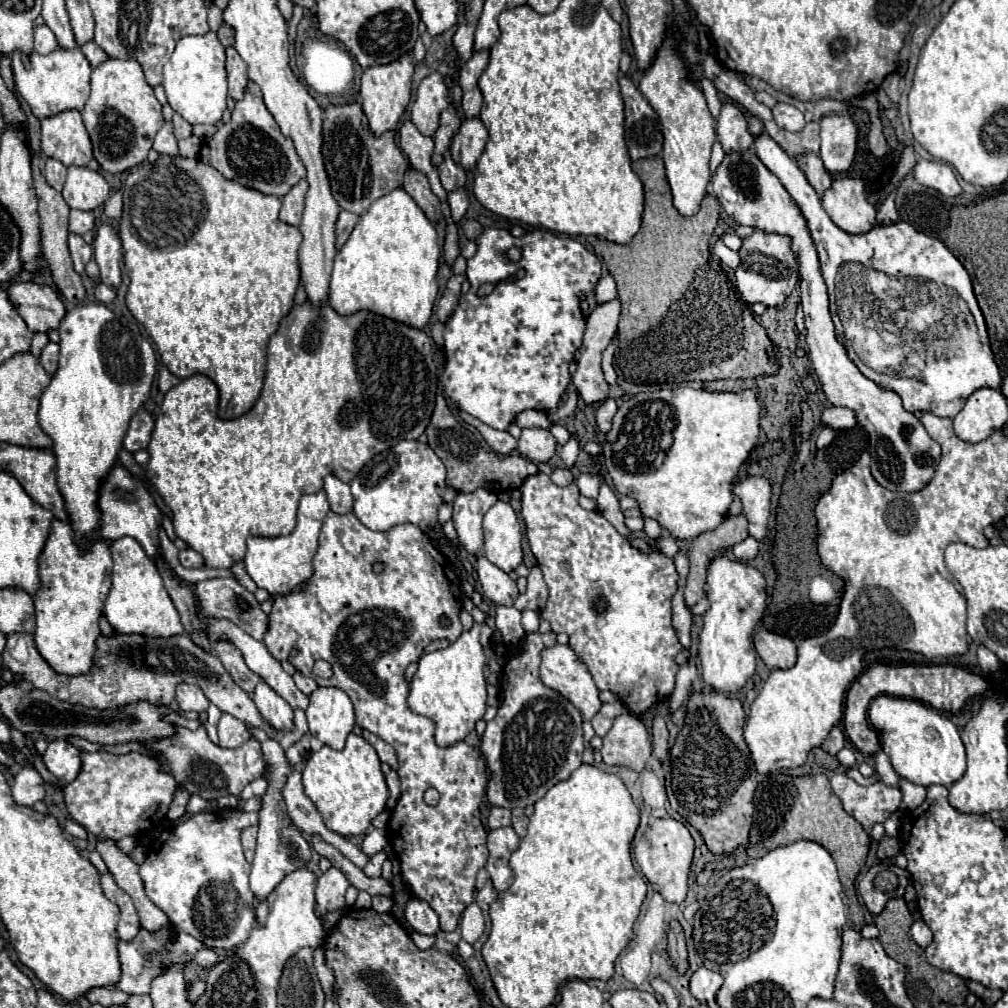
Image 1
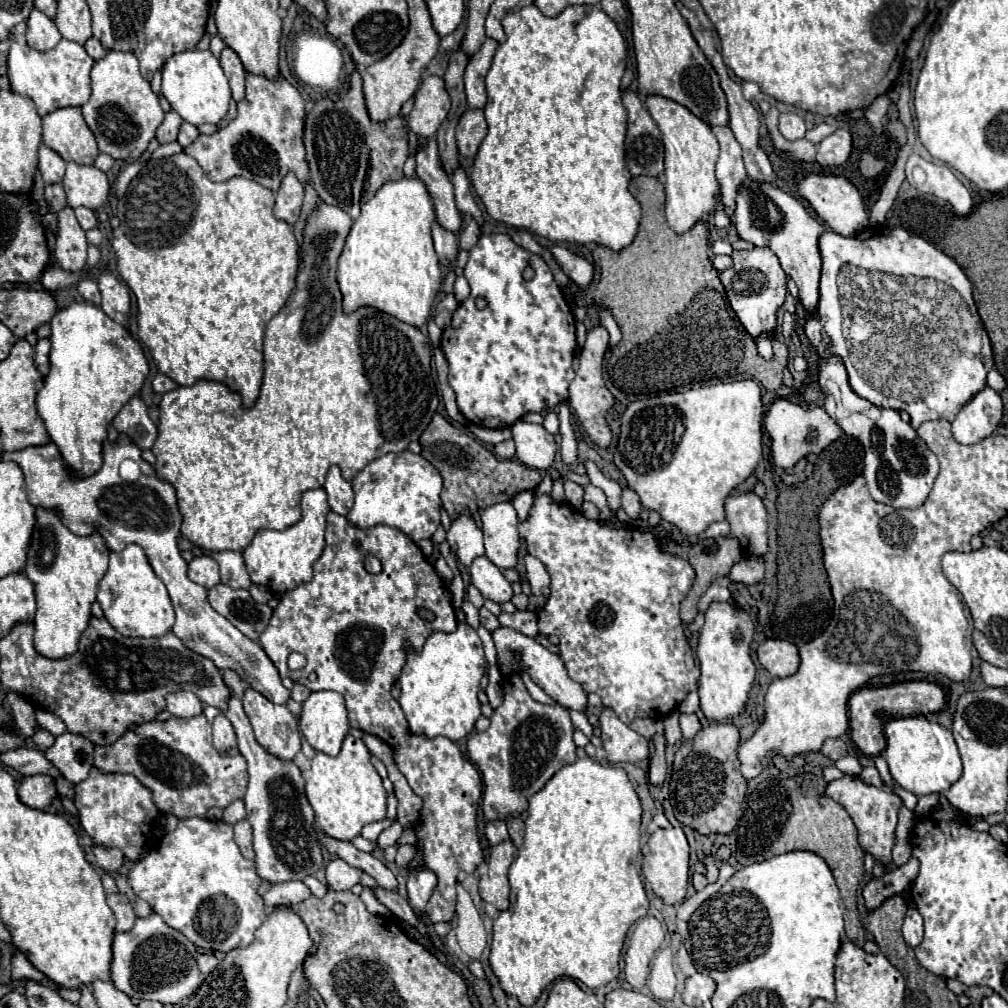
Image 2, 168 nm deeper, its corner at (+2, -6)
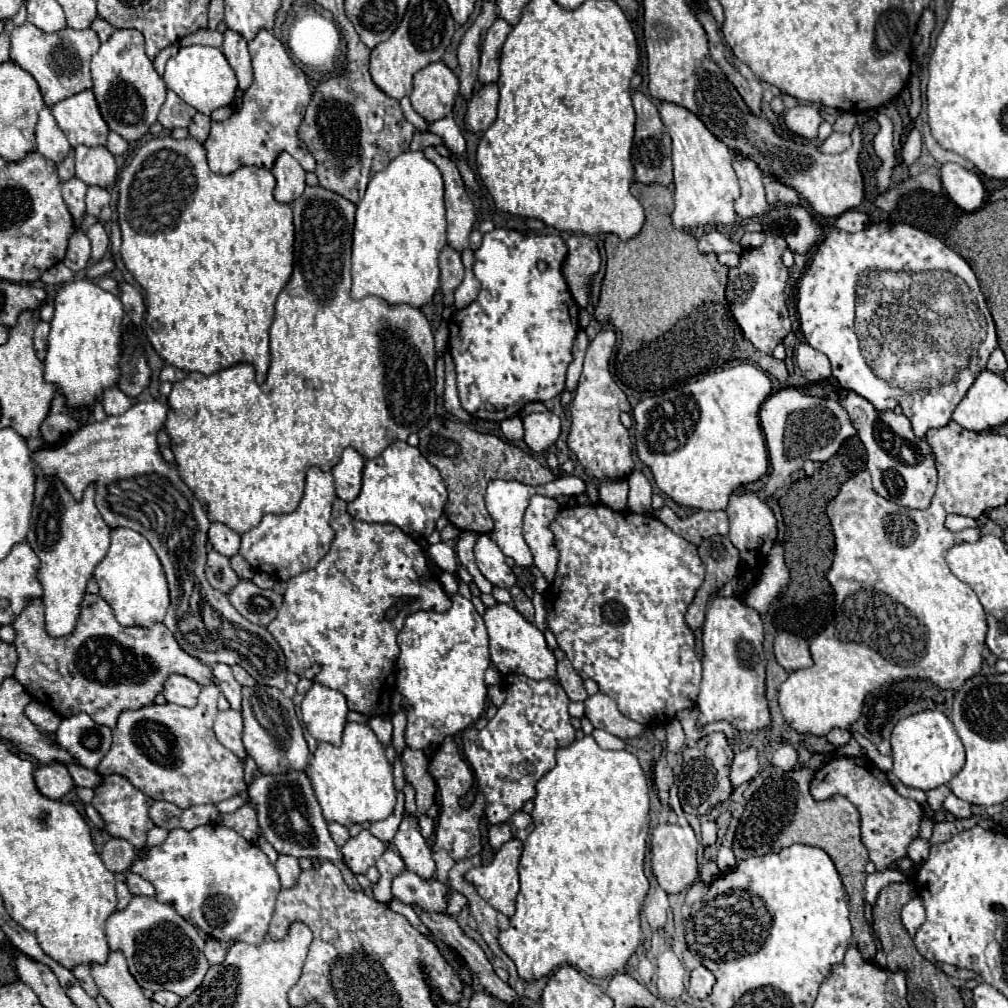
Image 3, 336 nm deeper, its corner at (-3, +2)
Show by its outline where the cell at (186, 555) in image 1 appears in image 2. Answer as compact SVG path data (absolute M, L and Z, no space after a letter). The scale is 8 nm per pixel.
M210 555L194 557L194 559L188 563L188 577L190 577L194 583L204 585L206 589L212 589L214 585L220 583L218 563L216 563Z

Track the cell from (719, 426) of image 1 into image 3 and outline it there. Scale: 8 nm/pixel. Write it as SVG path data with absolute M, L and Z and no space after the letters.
M741 363L731 369L709 373L681 389L671 389L659 397L643 399L633 409L635 449L639 459L651 469L657 487L685 507L705 511L725 509L731 493L739 485L753 483L767 473L769 453L759 425L759 409L771 391L773 383L765 371L759 371L755 365Z

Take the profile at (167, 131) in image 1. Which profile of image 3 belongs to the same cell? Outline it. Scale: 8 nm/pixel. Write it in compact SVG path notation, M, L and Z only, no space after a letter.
M167 91L167 99L159 111L159 123L165 127L165 129L175 129L175 127L189 127L193 115L197 111L187 105L185 101L181 101L173 91Z

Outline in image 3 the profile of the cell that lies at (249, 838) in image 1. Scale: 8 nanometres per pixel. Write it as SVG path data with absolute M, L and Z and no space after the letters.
M243 805L241 809L237 809L231 815L219 815L219 823L237 831L241 837L245 837L249 843L257 843L257 813L253 807Z

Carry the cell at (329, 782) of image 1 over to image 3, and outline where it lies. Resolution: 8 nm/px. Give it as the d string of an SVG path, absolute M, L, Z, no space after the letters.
M347 723L343 731L343 745L335 747L331 743L319 743L317 751L313 753L313 761L307 767L307 775L311 779L315 797L323 809L323 817L327 821L341 823L345 827L351 827L353 823L373 823L383 821L393 813L395 807L395 785L393 785L393 765L385 757L385 749L373 729L365 723Z

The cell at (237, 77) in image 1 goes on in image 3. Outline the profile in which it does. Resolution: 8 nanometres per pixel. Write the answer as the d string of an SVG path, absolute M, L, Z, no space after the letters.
M227 29L227 31L223 33L223 37L225 37L225 41L223 41L221 51L223 51L223 55L227 57L227 61L229 61L229 65L233 67L233 71L237 73L239 89L245 91L245 89L253 83L251 57L249 57L249 51L247 51L247 41L245 41L239 33L235 33L235 31L231 31L231 29Z

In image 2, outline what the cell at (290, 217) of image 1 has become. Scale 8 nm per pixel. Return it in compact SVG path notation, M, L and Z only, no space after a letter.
M288 173L276 193L274 217L286 221L288 225L294 225L302 209L302 199L304 199L304 185L292 173Z

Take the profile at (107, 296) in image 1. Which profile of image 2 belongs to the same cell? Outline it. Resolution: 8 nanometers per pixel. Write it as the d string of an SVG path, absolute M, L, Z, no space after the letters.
M80 279L80 281L78 281L78 293L80 293L86 301L100 305L100 291L98 291L96 281L92 281L92 279Z

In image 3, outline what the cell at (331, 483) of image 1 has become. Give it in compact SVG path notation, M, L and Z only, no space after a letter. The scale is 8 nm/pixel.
M347 447L341 455L341 461L331 471L339 499L353 501L359 495L363 467L365 467L365 457L359 455L353 447Z

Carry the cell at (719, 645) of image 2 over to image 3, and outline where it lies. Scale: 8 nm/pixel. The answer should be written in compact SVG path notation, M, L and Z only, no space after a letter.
M715 597L709 603L703 625L703 679L697 697L697 727L713 721L729 721L739 731L763 731L771 727L765 699L763 621L759 613L743 605L737 597Z

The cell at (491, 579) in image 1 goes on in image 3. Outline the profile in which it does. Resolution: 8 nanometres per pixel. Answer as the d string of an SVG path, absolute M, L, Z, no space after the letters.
M479 535L475 543L475 561L485 575L495 587L511 589L515 585L515 575L511 567L505 563L505 555L497 547L497 543L491 541L489 535Z

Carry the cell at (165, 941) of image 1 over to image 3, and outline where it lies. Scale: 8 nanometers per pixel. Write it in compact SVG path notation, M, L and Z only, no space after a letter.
M135 895L131 899L131 903L125 907L125 909L119 909L115 913L111 913L105 921L105 933L107 933L107 941L109 941L109 947L113 951L123 951L127 963L129 963L129 971L131 975L135 977L135 981L143 987L143 989L149 989L149 991L161 991L161 989L167 989L167 991L173 991L181 997L187 997L191 995L203 981L207 969L209 969L209 963L201 951L203 947L203 939L197 931L195 925L191 925L189 921L185 921L173 907L165 905L165 903L159 903L155 897L141 897L141 895Z

